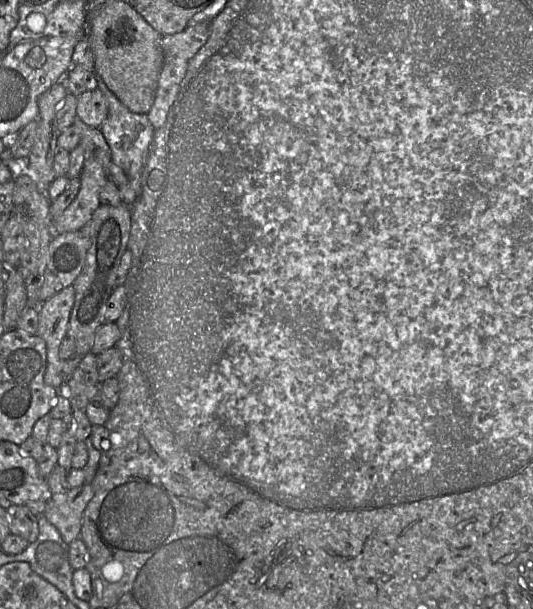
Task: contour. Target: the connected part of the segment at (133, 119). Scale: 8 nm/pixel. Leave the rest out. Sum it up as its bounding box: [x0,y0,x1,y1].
[98,79,155,179]

